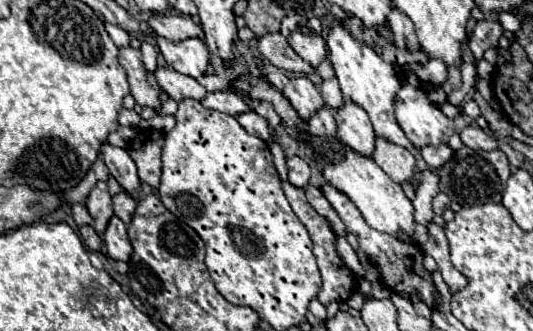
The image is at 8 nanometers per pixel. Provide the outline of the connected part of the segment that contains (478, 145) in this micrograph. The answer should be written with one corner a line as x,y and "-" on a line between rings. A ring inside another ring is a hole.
466,126
460,132
460,138
464,142
464,146
472,148
472,150
496,150
498,144
494,138
490,138
488,134
484,134
480,128
476,126

